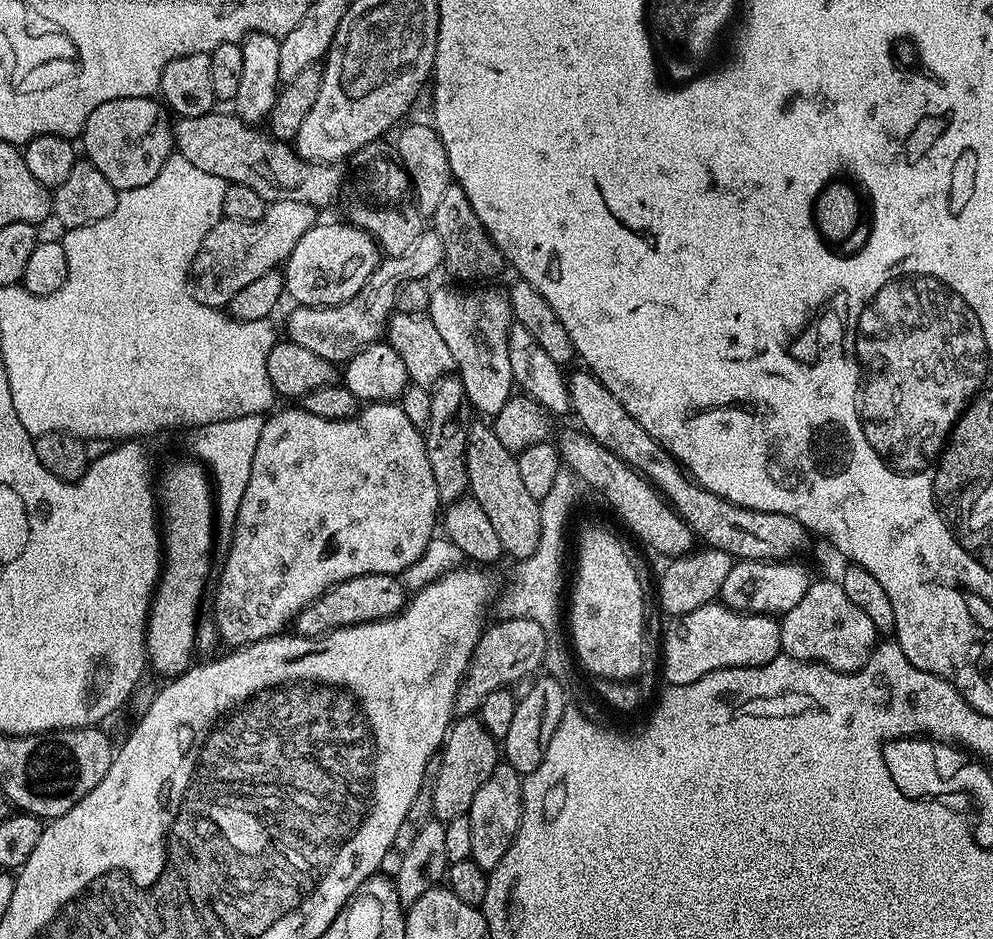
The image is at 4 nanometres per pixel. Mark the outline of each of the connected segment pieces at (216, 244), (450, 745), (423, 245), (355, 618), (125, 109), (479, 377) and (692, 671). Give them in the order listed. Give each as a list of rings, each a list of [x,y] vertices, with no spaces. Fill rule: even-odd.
[[[277,200],[269,203],[260,220],[244,222],[221,218],[202,238],[202,246],[192,263],[190,287],[192,297],[202,306],[223,309],[250,282],[262,274],[277,271],[287,261],[298,238],[318,222],[318,209],[306,202]]]
[[[479,715],[459,717],[448,730],[444,743],[438,753],[440,769],[436,772],[436,781],[430,784],[434,798],[433,817],[445,822],[467,816],[470,802],[474,802],[474,794],[478,794],[478,786],[490,778],[496,765],[501,763],[502,752],[498,742],[482,726]]]
[[[425,230],[408,255],[389,256],[381,261],[373,267],[370,278],[354,298],[331,304],[329,308],[293,307],[288,316],[287,339],[298,346],[306,346],[306,350],[318,354],[318,358],[326,358],[337,366],[343,365],[367,344],[377,343],[385,335],[388,320],[396,311],[396,295],[401,286],[411,280],[428,280],[431,272],[441,271],[444,263],[442,238],[438,238],[434,230]]]
[[[362,574],[338,582],[326,590],[314,602],[296,615],[294,632],[297,636],[317,637],[332,631],[333,628],[349,628],[351,624],[365,624],[375,620],[385,620],[403,610],[410,599],[409,589],[396,574]]]
[[[151,95],[142,98],[118,98],[102,102],[94,114],[86,118],[82,133],[83,155],[100,173],[106,182],[120,192],[146,186],[158,178],[158,170],[174,152],[174,124],[167,107]]]
[[[480,286],[477,292],[459,292],[456,288],[436,288],[432,294],[430,315],[438,335],[452,348],[452,357],[458,365],[458,375],[462,386],[468,388],[468,401],[477,413],[485,412],[485,417],[494,418],[502,406],[514,394],[514,381],[510,370],[510,350],[508,349],[508,329],[512,327],[512,308],[503,291],[495,292],[492,286]]]
[[[723,602],[690,610],[669,624],[664,632],[664,676],[668,684],[698,682],[698,678],[723,668],[761,668],[782,652],[779,619],[735,612]]]

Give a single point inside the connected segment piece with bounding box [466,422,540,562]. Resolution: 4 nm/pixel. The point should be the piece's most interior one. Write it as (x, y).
(494, 480)

